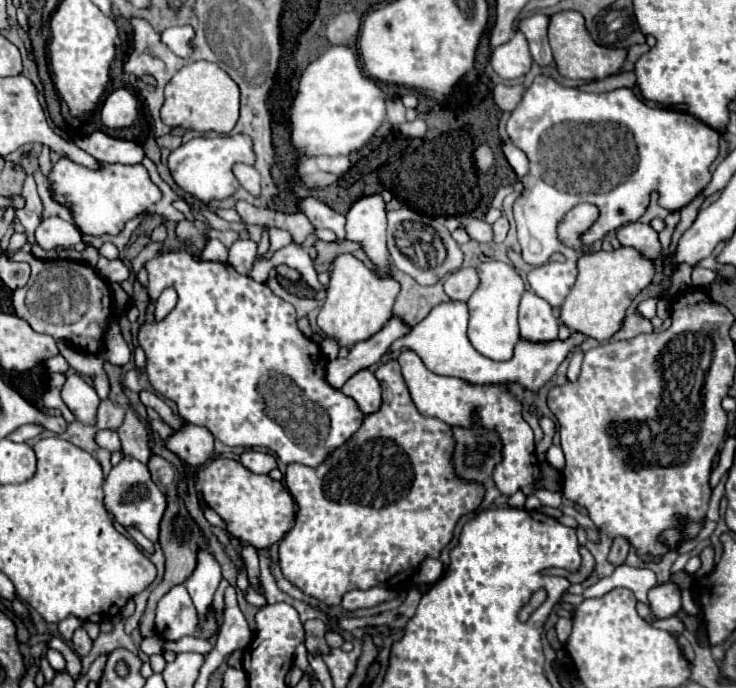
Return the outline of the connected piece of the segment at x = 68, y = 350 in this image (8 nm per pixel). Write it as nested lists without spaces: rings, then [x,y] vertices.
[[[57,341],[57,347],[59,347],[59,355],[63,355],[67,359],[67,363],[75,371],[95,379],[95,389],[97,389],[99,397],[105,399],[109,395],[109,381],[107,381],[107,375],[103,371],[103,357],[101,357],[101,353],[93,353],[93,355],[81,353],[73,345],[69,345],[67,341]]]

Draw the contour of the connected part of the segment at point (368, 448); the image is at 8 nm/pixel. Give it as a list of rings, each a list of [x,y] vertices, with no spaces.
[[[389,359],[377,367],[375,377],[383,387],[379,411],[367,415],[359,431],[321,465],[307,467],[291,463],[285,471],[285,485],[297,503],[297,521],[279,543],[279,567],[287,581],[331,607],[339,605],[341,597],[351,589],[377,585],[391,589],[411,577],[427,557],[439,559],[443,547],[453,537],[459,517],[475,511],[485,497],[483,483],[469,483],[455,473],[455,437],[451,427],[441,419],[423,417],[415,409],[399,363]]]

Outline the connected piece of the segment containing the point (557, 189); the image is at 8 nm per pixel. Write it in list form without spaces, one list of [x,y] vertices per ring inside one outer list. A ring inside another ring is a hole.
[[[545,75],[535,77],[531,87],[525,91],[521,103],[515,107],[507,121],[507,133],[511,141],[529,159],[529,173],[519,179],[523,183],[523,193],[513,205],[521,253],[527,263],[543,263],[545,267],[549,267],[547,271],[533,269],[537,281],[531,285],[531,289],[539,297],[549,301],[555,311],[561,307],[575,283],[577,259],[585,255],[585,251],[565,247],[557,239],[557,227],[561,219],[565,219],[565,215],[577,203],[593,203],[601,211],[597,223],[593,223],[593,227],[589,227],[589,231],[581,235],[581,243],[589,247],[595,241],[603,239],[605,233],[615,231],[625,223],[637,221],[645,213],[649,205],[649,195],[653,191],[659,193],[661,207],[669,211],[679,211],[681,207],[685,207],[695,195],[699,195],[709,185],[709,165],[719,155],[719,133],[709,125],[701,123],[701,119],[691,117],[689,113],[649,107],[627,87],[613,89],[607,93],[583,93],[571,87],[563,87]],[[555,253],[561,253],[565,257],[565,263],[561,263],[561,267],[549,265],[549,259]]]

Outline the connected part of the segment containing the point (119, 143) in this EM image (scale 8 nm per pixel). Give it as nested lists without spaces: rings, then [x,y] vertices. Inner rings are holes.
[[[93,131],[83,137],[75,137],[73,143],[83,149],[85,153],[93,155],[97,161],[107,161],[107,163],[139,163],[143,159],[143,149],[137,141],[127,141],[127,139],[115,139],[109,137],[101,131]]]

